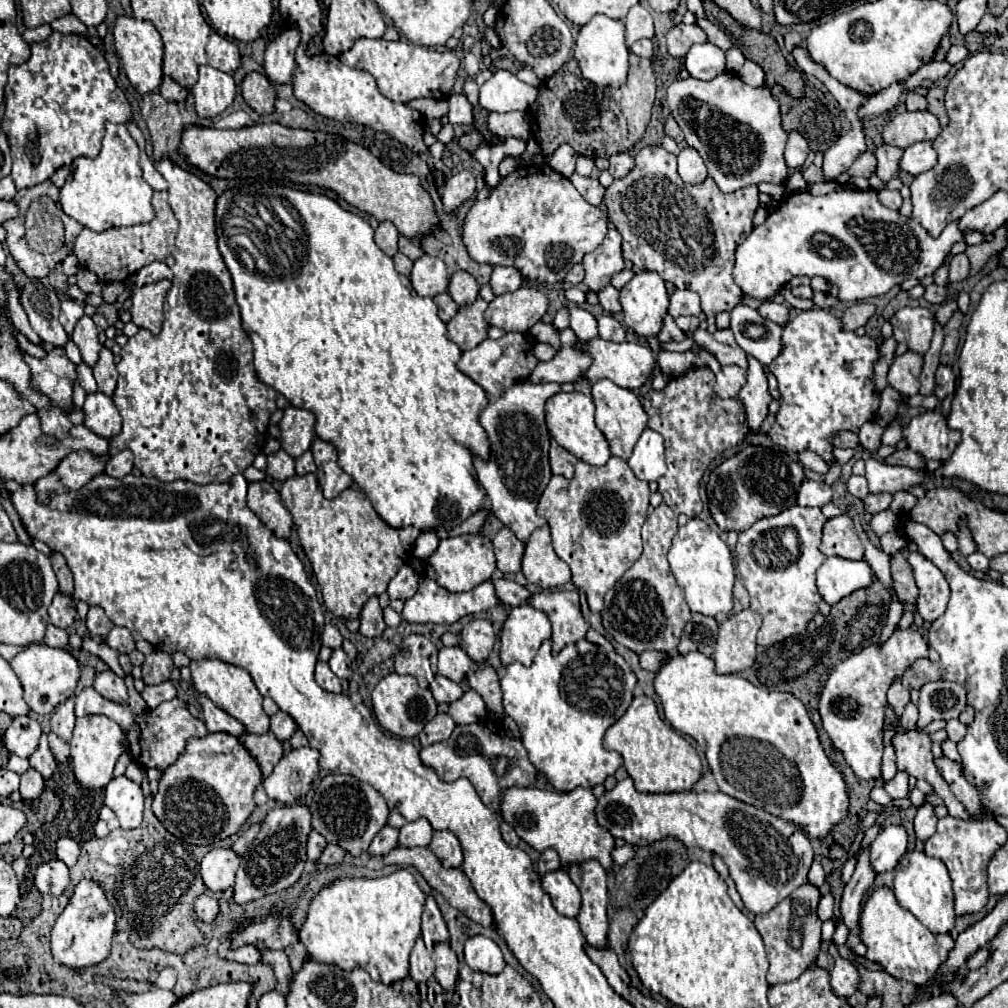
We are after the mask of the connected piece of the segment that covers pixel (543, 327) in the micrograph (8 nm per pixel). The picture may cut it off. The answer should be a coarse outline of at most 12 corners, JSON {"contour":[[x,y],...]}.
{"contour":[[539,321],[529,330],[536,342],[560,349],[559,332],[551,323]]}

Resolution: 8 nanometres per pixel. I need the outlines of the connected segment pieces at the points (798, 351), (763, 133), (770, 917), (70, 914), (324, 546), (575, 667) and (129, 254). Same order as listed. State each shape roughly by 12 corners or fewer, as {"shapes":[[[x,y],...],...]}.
{"shapes":[[[827,310],[785,324],[769,438],[835,462],[875,418],[873,338]],[[685,78],[667,104],[721,192],[781,184],[767,86]],[[819,886],[755,916],[767,982],[797,980],[821,950]],[[81,880],[51,934],[55,962],[81,970],[111,952],[115,912]],[[315,474],[281,498],[325,608],[359,618],[411,558],[361,490],[327,500]],[[587,640],[503,672],[505,714],[559,792],[623,764],[603,748],[637,676]],[[167,192],[155,218],[103,232],[83,228],[73,254],[101,282],[127,280],[175,248]]]}

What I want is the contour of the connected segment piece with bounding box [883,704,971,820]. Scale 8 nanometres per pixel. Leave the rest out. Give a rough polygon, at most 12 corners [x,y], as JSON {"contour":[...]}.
{"contour":[[889,704],[883,730],[893,728],[897,768],[935,786],[949,816],[971,818],[939,774],[931,736],[905,732]]}

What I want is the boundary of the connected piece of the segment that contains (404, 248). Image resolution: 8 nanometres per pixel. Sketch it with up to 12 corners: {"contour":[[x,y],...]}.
{"contour":[[399,238],[399,252],[417,260],[423,256],[415,240]]}

